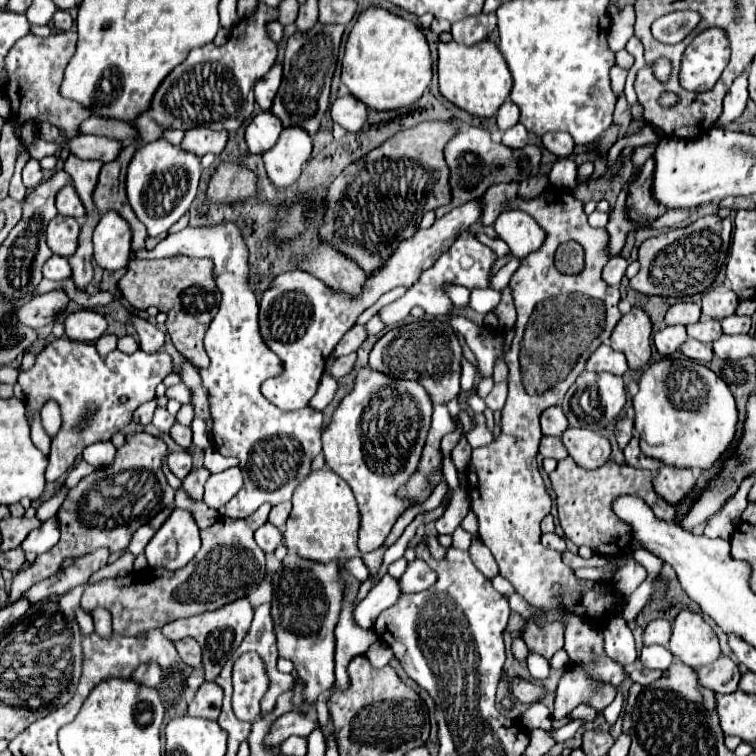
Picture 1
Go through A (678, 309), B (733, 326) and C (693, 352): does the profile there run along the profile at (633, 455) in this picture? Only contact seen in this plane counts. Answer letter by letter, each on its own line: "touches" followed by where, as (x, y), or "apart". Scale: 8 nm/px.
A: apart
B: apart
C: apart

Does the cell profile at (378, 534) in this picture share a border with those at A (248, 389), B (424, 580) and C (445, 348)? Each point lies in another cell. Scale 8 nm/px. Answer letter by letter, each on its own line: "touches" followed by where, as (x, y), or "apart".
A: touches (320, 440)
B: apart
C: touches (404, 379)

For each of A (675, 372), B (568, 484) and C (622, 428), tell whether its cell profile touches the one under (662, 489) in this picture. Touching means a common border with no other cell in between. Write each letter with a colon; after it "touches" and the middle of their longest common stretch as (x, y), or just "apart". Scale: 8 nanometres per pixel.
A: touches (679, 467)
B: touches (660, 495)
C: apart

